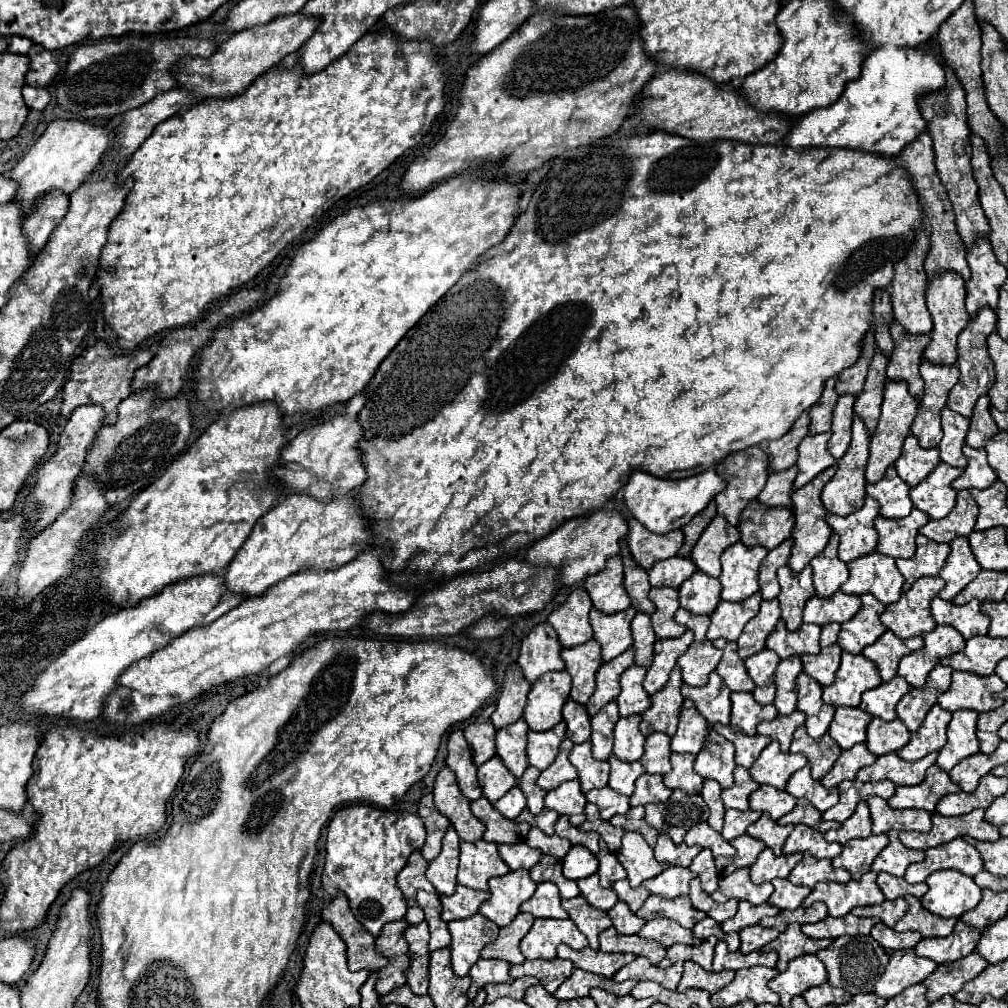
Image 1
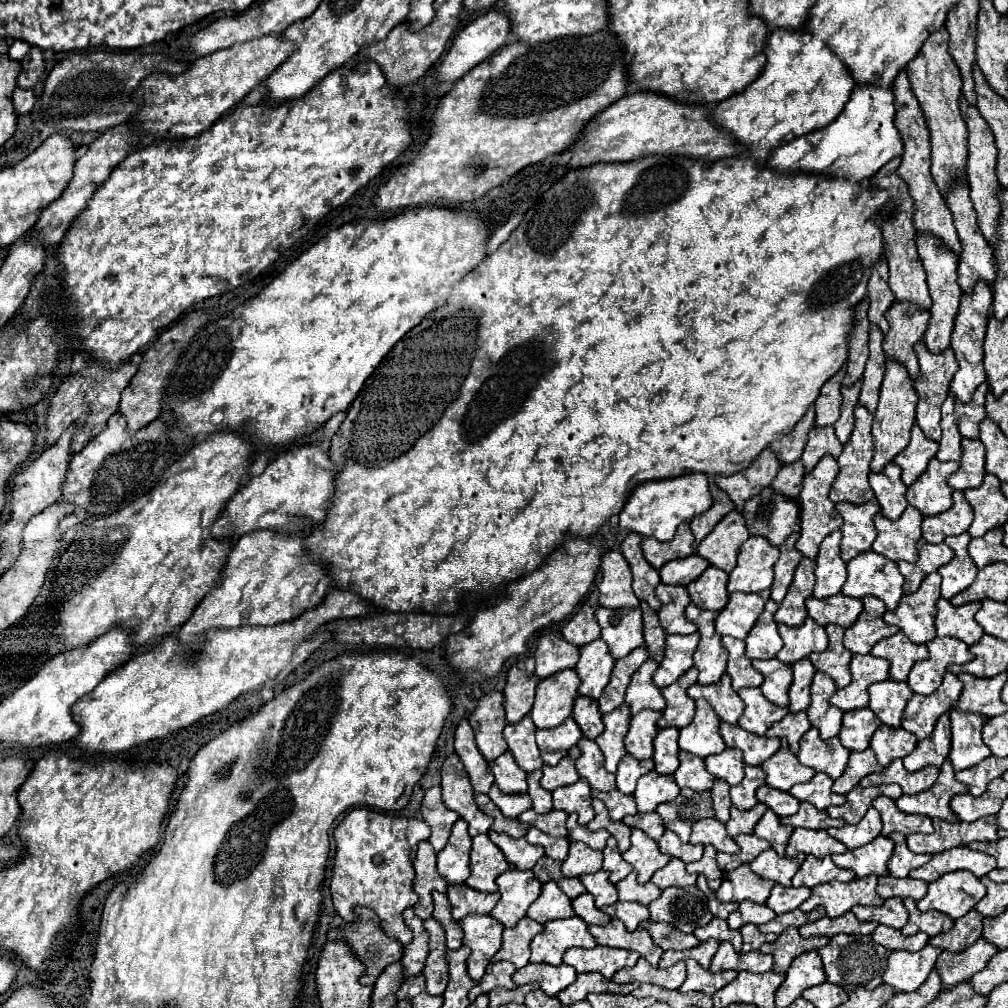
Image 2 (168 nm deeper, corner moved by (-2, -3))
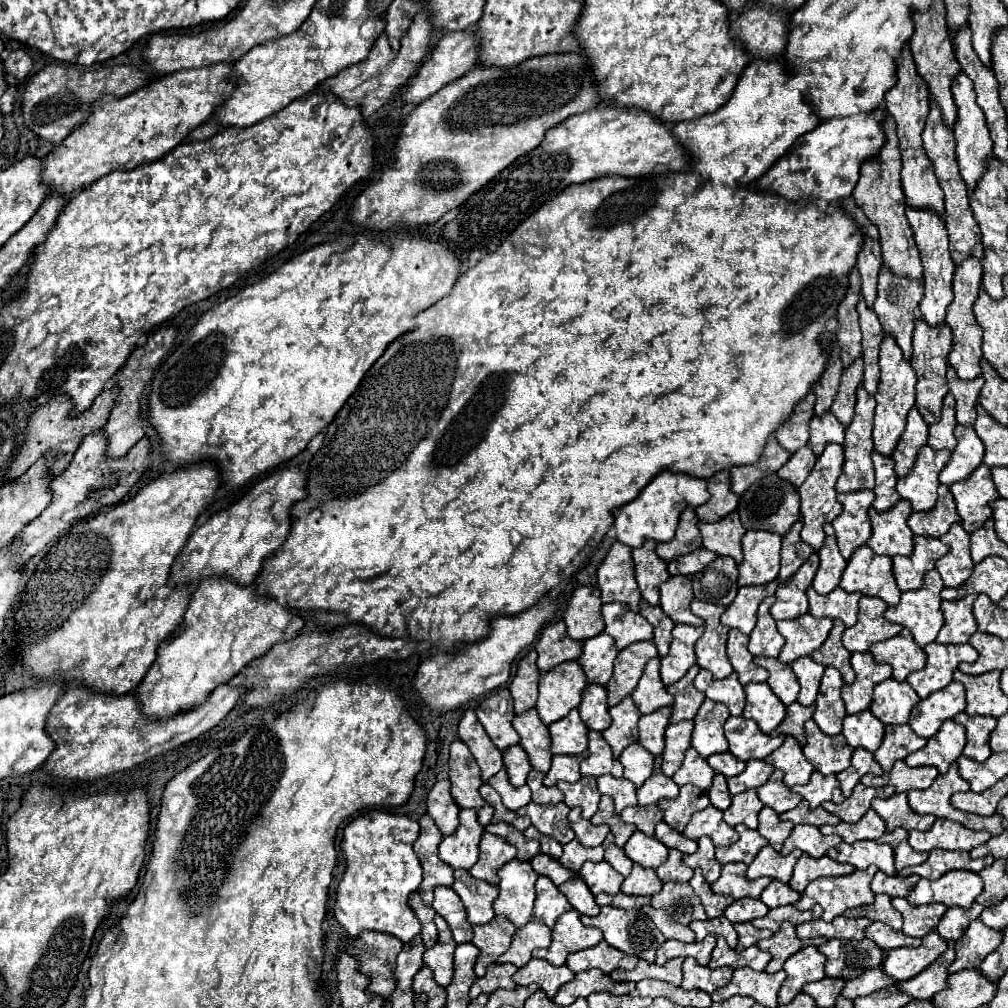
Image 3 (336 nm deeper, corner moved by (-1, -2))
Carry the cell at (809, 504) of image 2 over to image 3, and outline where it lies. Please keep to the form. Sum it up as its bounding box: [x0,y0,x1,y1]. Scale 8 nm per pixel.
[799,443,843,551]

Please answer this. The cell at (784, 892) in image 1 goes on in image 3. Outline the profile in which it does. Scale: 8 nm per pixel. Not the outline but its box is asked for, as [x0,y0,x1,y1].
[761,881,799,909]

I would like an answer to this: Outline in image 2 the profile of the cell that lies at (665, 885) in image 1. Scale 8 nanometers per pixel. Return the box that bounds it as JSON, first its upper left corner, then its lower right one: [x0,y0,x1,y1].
[652,858,696,890]

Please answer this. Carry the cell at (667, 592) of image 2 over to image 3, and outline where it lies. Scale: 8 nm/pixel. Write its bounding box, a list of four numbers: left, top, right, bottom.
[661,577,703,625]

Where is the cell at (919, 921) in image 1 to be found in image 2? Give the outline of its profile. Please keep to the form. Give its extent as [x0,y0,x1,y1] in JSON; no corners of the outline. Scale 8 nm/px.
[902,900,952,936]

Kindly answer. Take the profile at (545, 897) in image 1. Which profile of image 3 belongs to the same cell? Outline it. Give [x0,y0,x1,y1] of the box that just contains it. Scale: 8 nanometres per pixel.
[533,877,573,927]

